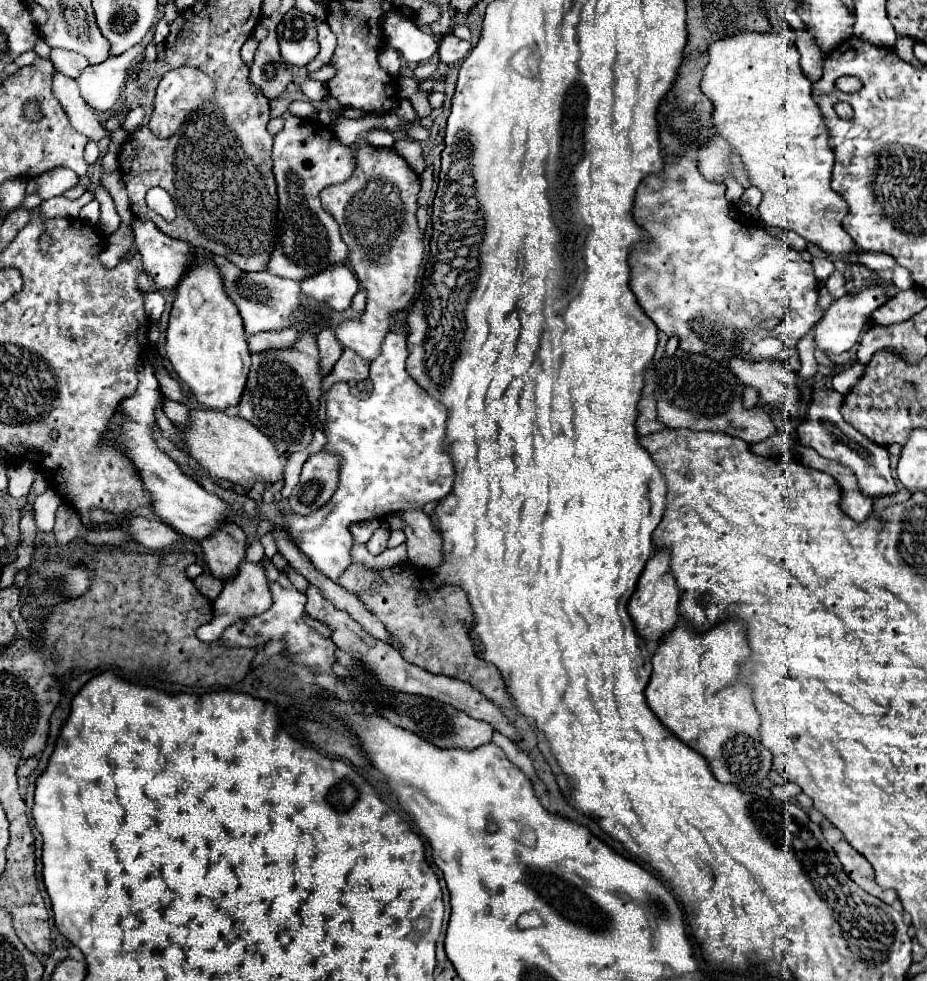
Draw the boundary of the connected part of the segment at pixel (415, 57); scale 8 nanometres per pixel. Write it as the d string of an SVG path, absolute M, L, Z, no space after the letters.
M387 11L381 27L387 45L397 49L407 63L427 61L439 47L437 39L431 33L421 31L413 21L403 17L399 11Z

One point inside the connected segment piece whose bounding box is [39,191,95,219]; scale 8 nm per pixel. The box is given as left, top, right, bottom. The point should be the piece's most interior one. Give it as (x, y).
(58, 206)

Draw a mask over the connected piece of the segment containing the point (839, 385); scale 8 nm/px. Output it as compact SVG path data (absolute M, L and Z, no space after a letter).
M861 363L849 365L847 369L843 369L841 373L837 373L833 377L833 389L839 391L841 395L847 395L859 383L863 373L865 373L865 365L861 365Z

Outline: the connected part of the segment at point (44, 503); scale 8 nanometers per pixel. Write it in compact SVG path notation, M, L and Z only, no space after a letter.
M47 489L43 495L37 497L33 513L35 513L35 521L39 525L39 531L43 531L43 533L53 531L55 511L57 511L59 503L61 503L61 497L57 495L55 489Z

